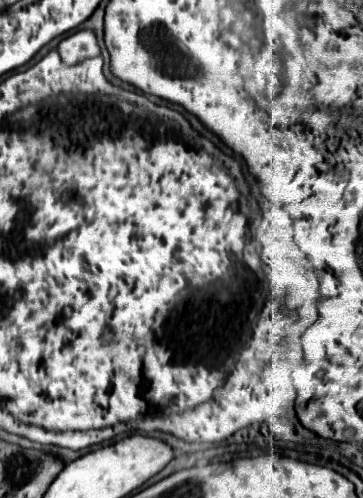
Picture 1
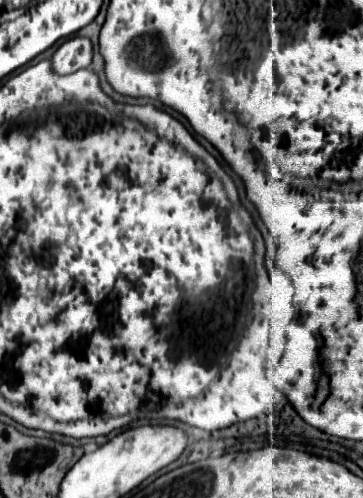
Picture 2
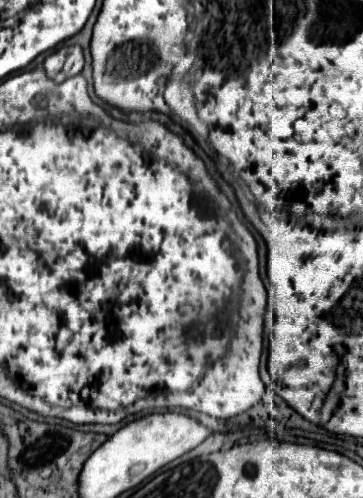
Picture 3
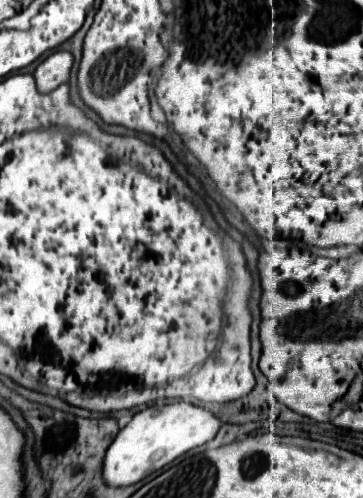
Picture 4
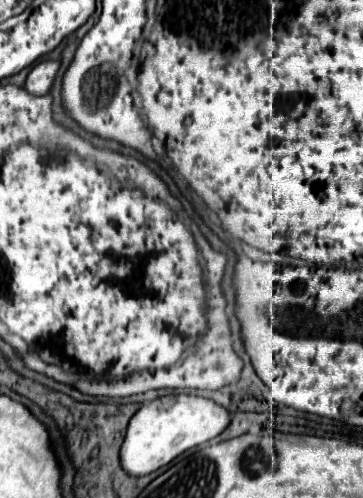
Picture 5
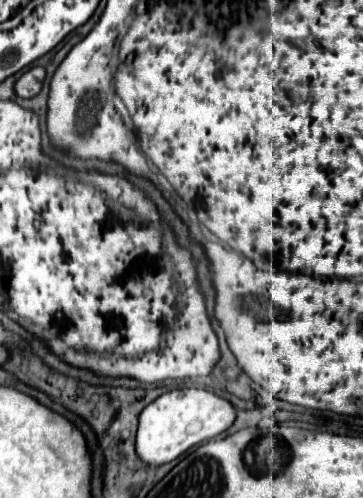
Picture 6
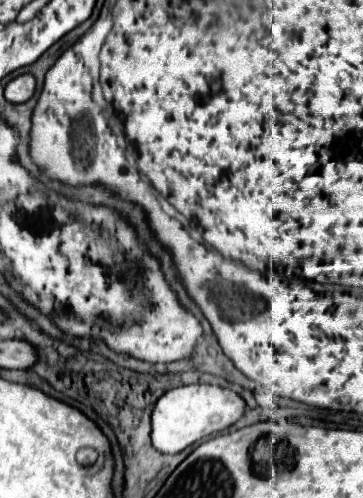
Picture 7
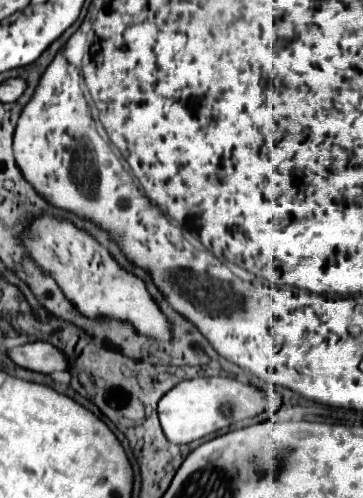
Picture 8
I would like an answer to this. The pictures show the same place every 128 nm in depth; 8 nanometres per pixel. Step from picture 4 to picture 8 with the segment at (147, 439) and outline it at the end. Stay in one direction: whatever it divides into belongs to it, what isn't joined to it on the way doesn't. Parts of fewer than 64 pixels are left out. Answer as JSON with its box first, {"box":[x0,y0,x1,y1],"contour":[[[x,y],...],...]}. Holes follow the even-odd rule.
{"box":[158,376,282,444],"contour":[[[212,376],[212,378],[182,380],[178,386],[174,386],[170,392],[164,394],[164,398],[158,404],[158,416],[164,434],[170,442],[188,444],[192,440],[218,432],[220,428],[226,428],[236,420],[254,418],[268,408],[280,408],[280,406],[282,406],[282,396],[278,392],[268,394],[252,384],[244,384],[234,378]]]}

